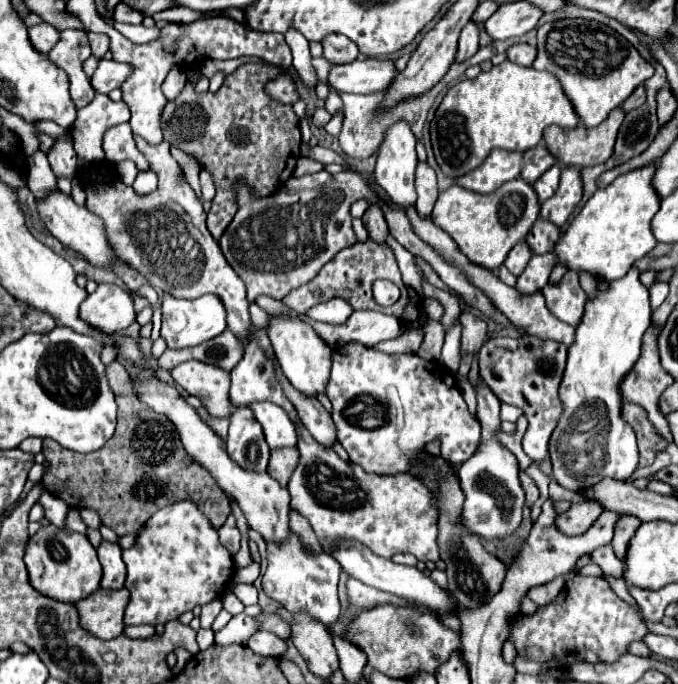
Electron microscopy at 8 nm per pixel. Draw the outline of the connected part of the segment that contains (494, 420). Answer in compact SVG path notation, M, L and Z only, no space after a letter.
M480 379L476 385L478 395L478 421L482 425L482 441L476 453L464 461L458 469L458 479L466 495L466 503L462 509L462 523L478 533L482 539L502 539L512 533L520 525L522 507L524 507L524 491L518 481L518 461L516 457L494 437L494 431L500 427L498 411L500 399L488 389L488 385Z

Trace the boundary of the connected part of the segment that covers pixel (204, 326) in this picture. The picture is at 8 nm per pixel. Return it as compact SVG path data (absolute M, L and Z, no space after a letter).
M164 295L162 299L162 337L166 339L170 349L184 349L200 345L226 329L226 311L216 295L202 295L200 299L186 301L174 299L172 295Z

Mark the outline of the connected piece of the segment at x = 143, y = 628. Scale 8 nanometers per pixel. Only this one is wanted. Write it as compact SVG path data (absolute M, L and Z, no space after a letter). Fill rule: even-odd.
M138 625L138 627L126 627L124 635L130 639L150 639L154 635L152 625Z

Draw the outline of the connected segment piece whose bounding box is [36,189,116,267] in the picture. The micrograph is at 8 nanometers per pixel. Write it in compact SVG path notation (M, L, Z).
M54 189L54 191L50 191L44 199L36 201L36 207L38 207L38 215L40 215L40 219L46 223L48 231L50 231L56 239L60 239L60 243L64 243L64 245L76 249L78 253L82 253L92 267L102 267L102 265L110 263L110 261L116 257L114 251L112 251L110 245L108 245L102 219L96 217L96 215L92 215L86 207L76 205L74 199L72 199L72 195L62 193L60 189Z

